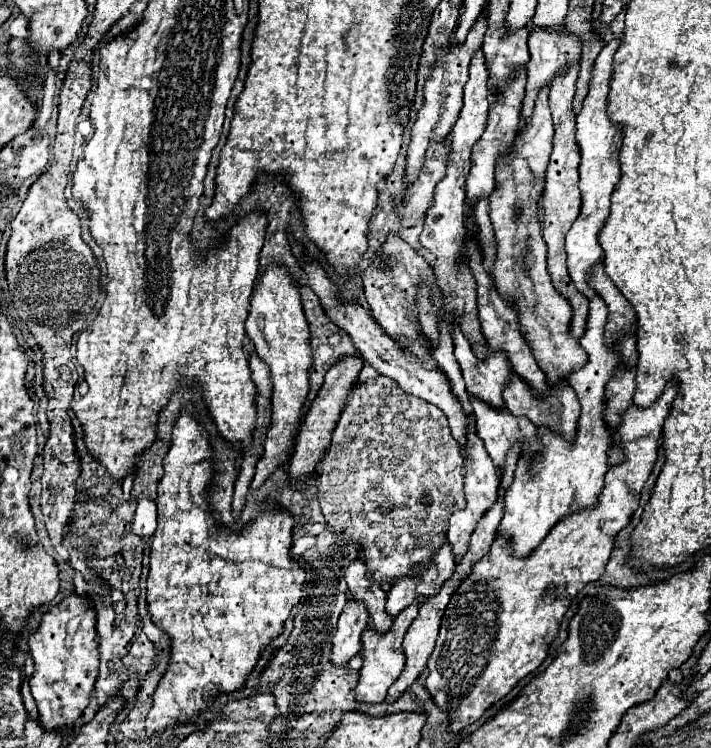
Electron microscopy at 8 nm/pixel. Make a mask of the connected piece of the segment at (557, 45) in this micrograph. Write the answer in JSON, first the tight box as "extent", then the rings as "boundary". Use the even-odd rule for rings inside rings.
{"extent":[522,30,580,122],"boundary":[[[532,30],[530,38],[528,38],[528,48],[530,48],[530,62],[526,66],[528,72],[528,82],[526,82],[526,96],[522,102],[522,120],[530,122],[530,114],[534,110],[534,102],[538,98],[538,90],[542,90],[542,86],[550,84],[554,78],[566,74],[566,70],[578,62],[580,58],[580,44],[578,38],[570,38],[570,34],[566,34],[564,30],[560,32],[546,32],[546,30]]]}

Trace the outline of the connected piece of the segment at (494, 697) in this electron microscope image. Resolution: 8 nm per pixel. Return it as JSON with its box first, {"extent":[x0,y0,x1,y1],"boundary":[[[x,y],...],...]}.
{"extent":[424,380,678,732],"boundary":[[[672,380],[666,384],[666,390],[662,392],[658,400],[654,400],[652,406],[640,408],[632,404],[622,412],[620,426],[618,426],[618,438],[622,438],[622,442],[618,444],[618,448],[622,450],[624,460],[620,464],[614,464],[606,472],[604,488],[600,490],[596,506],[582,508],[574,514],[564,516],[560,522],[556,522],[556,526],[530,552],[530,556],[522,556],[522,558],[514,556],[508,544],[510,538],[496,532],[486,556],[474,562],[470,576],[452,594],[444,610],[436,648],[428,658],[430,674],[424,680],[434,702],[442,710],[448,712],[450,726],[452,726],[450,730],[458,732],[464,726],[476,722],[482,716],[482,712],[490,708],[494,702],[498,702],[500,698],[504,698],[518,684],[520,678],[534,672],[546,658],[546,650],[548,650],[546,646],[558,634],[558,626],[562,622],[564,612],[570,606],[570,598],[574,598],[588,582],[602,578],[604,566],[614,546],[614,536],[630,522],[632,512],[638,508],[640,490],[646,484],[656,464],[656,450],[662,438],[662,424],[676,398],[676,392],[678,392],[676,388],[678,388],[678,382]]]}

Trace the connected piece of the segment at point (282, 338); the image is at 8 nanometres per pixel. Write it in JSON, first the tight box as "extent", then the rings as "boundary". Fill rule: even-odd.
{"extent":[246,264,312,488],"boundary":[[[270,264],[254,288],[250,314],[246,318],[246,334],[256,346],[262,362],[268,364],[272,374],[272,422],[264,440],[264,454],[256,464],[256,474],[252,480],[252,488],[258,488],[280,464],[286,464],[292,446],[294,432],[300,422],[300,408],[308,394],[308,370],[312,366],[312,352],[308,346],[308,322],[302,312],[302,302],[296,286],[292,284],[290,274],[282,266]]]}

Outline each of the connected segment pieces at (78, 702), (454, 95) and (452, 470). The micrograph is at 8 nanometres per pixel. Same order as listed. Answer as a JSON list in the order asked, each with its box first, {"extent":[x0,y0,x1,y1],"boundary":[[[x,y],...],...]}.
[{"extent":[28,592,98,732],"boundary":[[[72,592],[60,604],[44,612],[40,626],[30,634],[28,648],[34,660],[34,674],[28,684],[38,706],[40,724],[48,730],[60,728],[66,732],[88,706],[90,692],[98,678],[96,610],[92,598]]]},{"extent":[404,10,486,188],"boundary":[[[486,10],[480,14],[480,18],[476,20],[476,24],[470,28],[470,34],[468,34],[468,38],[466,38],[464,44],[454,44],[452,42],[452,46],[438,56],[438,64],[432,70],[432,74],[426,80],[426,86],[424,86],[424,98],[426,98],[424,100],[424,106],[418,112],[416,124],[412,126],[412,142],[410,142],[408,154],[406,154],[404,188],[412,186],[418,180],[418,174],[420,174],[420,170],[424,166],[424,158],[426,158],[426,150],[428,150],[430,142],[432,140],[442,142],[450,134],[454,122],[458,120],[458,114],[460,114],[460,108],[462,108],[462,88],[464,88],[466,78],[468,78],[470,60],[472,60],[474,52],[478,48],[482,48],[484,32],[486,32]]]},{"extent":[318,376,464,590],"boundary":[[[374,376],[350,392],[350,398],[342,410],[342,416],[334,428],[332,444],[318,466],[318,500],[326,522],[336,532],[346,532],[356,548],[362,552],[368,564],[368,576],[376,580],[384,590],[390,590],[392,580],[406,574],[416,574],[416,564],[434,560],[436,550],[446,538],[448,518],[464,506],[464,460],[460,444],[450,434],[450,426],[442,410],[406,394],[394,380],[386,376]]]}]

